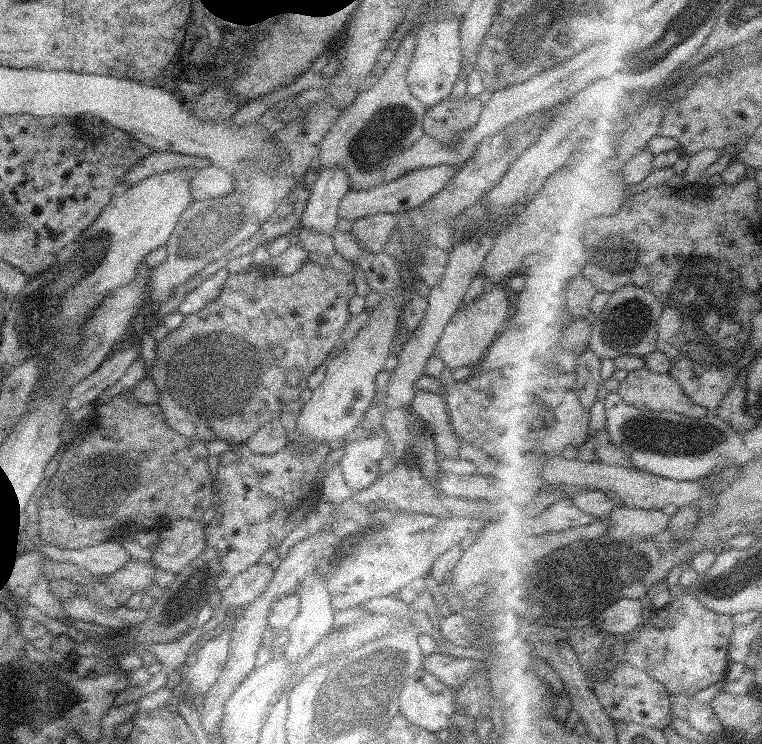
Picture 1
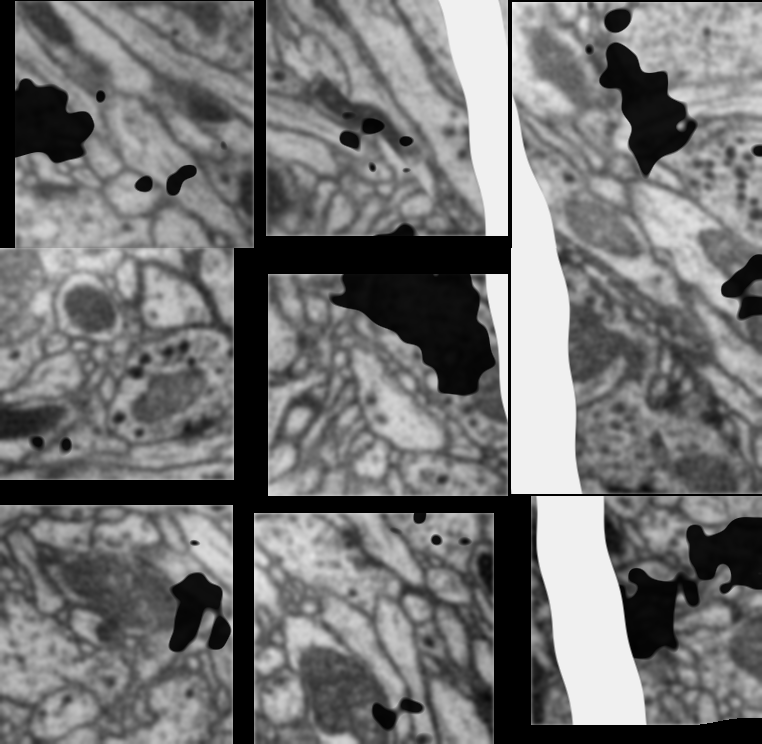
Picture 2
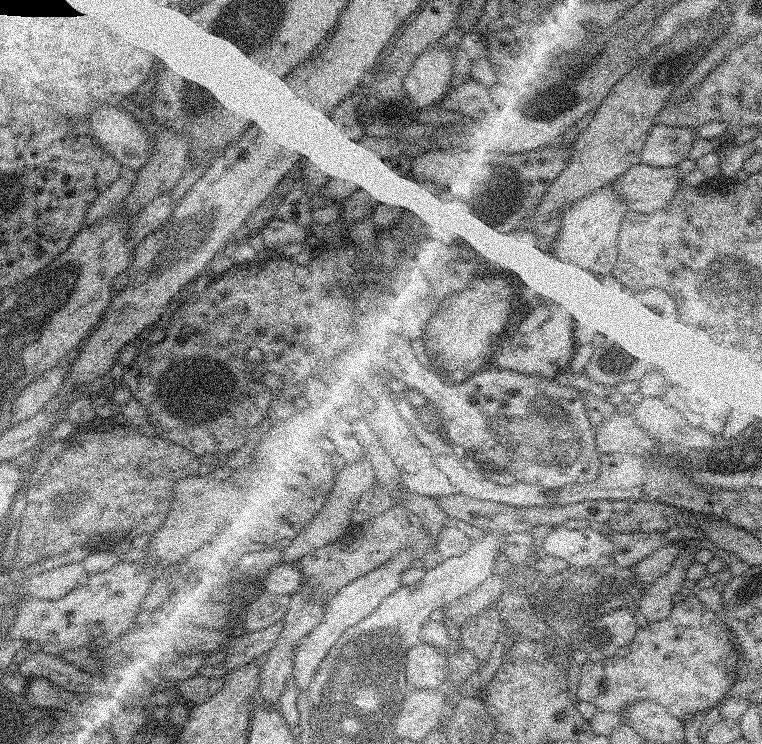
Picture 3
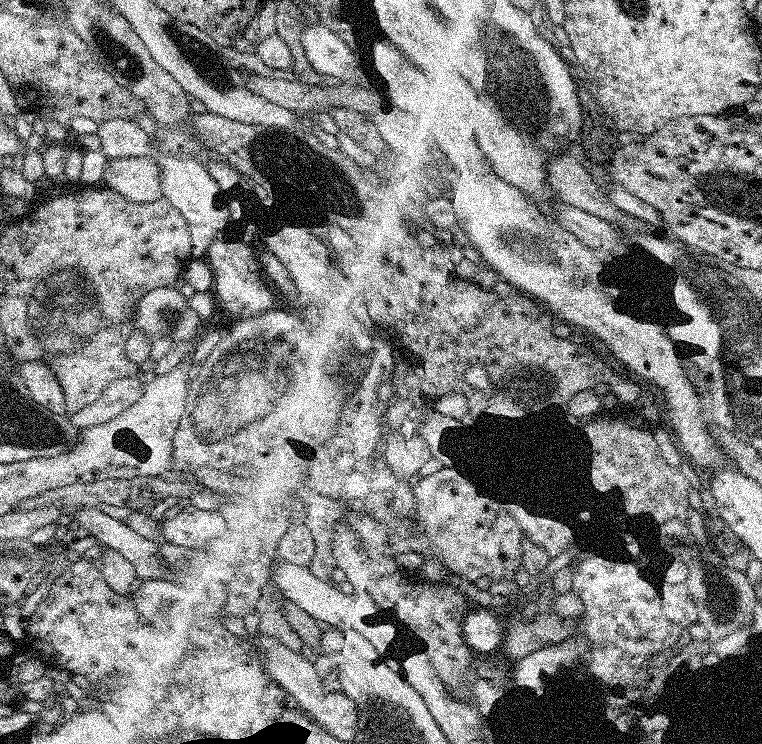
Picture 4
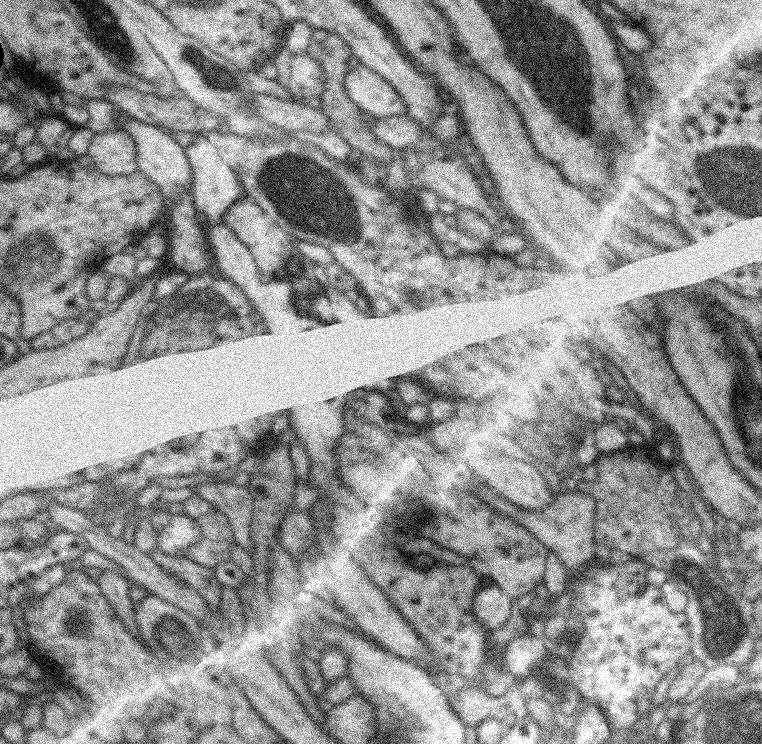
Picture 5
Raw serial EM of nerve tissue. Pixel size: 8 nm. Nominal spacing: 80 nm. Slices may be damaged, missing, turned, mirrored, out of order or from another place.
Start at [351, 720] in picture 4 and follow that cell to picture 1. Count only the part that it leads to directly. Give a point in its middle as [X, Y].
[425, 701]

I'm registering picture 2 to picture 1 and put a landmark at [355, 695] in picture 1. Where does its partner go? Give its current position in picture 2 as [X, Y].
[347, 693]

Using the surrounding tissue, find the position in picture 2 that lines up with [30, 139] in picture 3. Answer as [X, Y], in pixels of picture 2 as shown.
[743, 127]

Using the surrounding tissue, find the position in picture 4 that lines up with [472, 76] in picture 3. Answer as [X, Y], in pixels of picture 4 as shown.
[274, 36]

